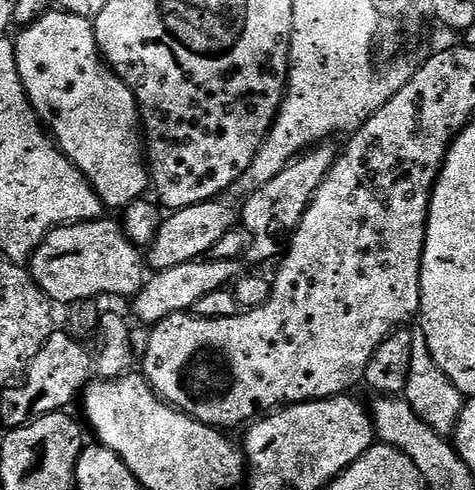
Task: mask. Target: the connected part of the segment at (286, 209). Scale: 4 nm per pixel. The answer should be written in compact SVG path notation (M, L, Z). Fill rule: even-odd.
M317 146L297 156L288 164L286 170L282 170L282 174L257 188L245 199L248 201L245 202L244 209L239 209L238 220L243 231L250 237L246 249L246 260L249 265L264 264L277 255L276 260L285 251L286 241L302 222L316 191L328 177L332 164L338 157L337 149L328 147L332 146Z

